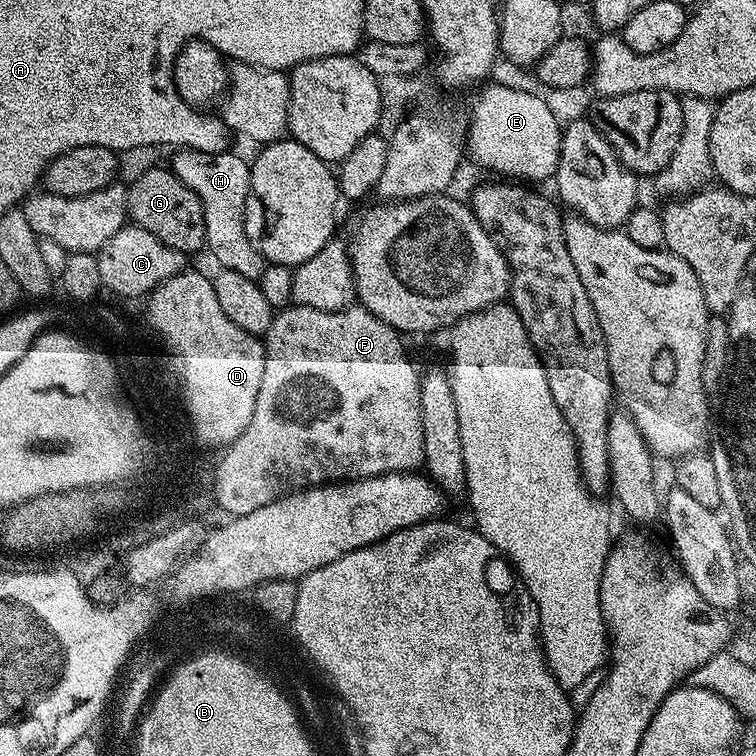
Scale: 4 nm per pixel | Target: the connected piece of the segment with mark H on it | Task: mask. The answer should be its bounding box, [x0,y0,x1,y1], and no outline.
[170,148,266,281]

